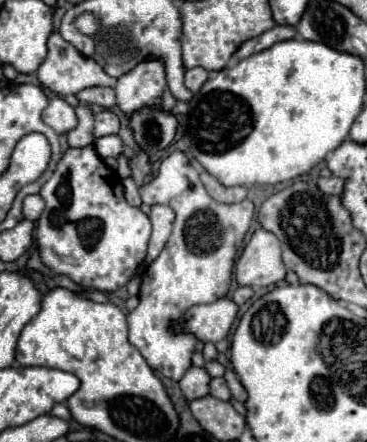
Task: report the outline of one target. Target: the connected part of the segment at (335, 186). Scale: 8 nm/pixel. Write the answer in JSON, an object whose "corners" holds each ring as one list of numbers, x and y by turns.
{"corners":[[329,177,329,179,319,179,317,181,317,185,319,185,319,189,323,191,323,193,329,193,329,195,341,195,343,193,343,189,345,189,345,179,341,179,341,177]]}

